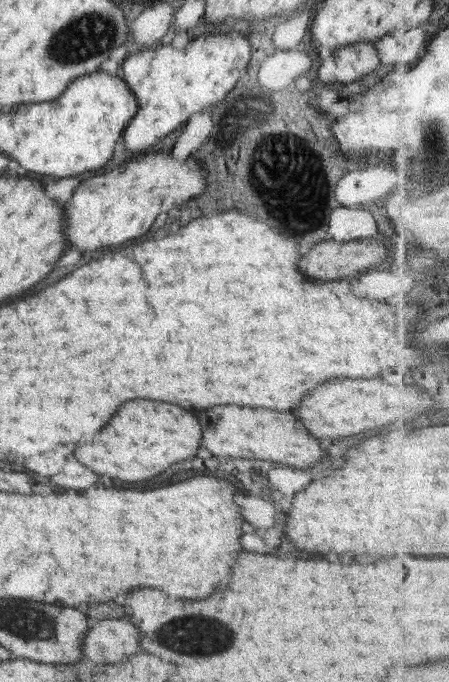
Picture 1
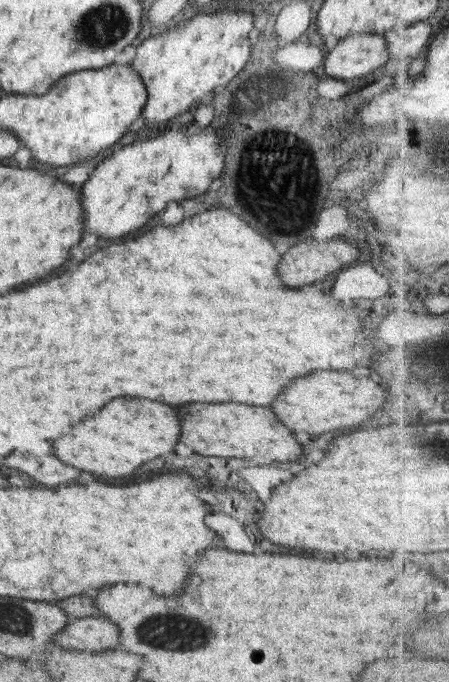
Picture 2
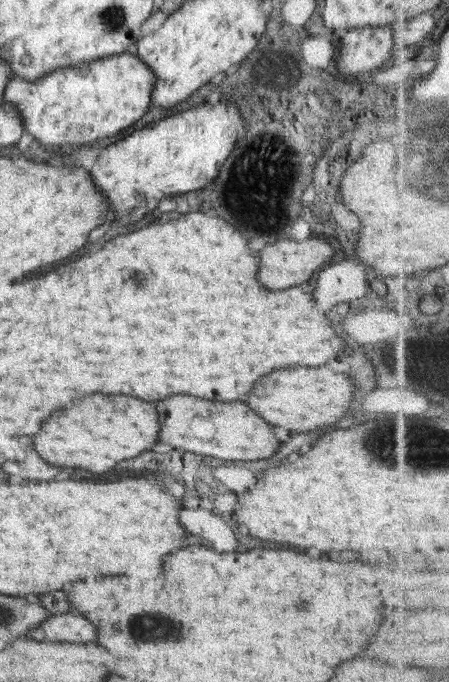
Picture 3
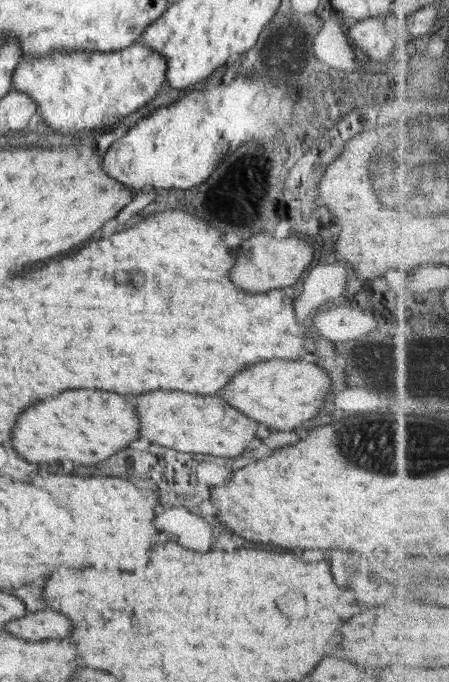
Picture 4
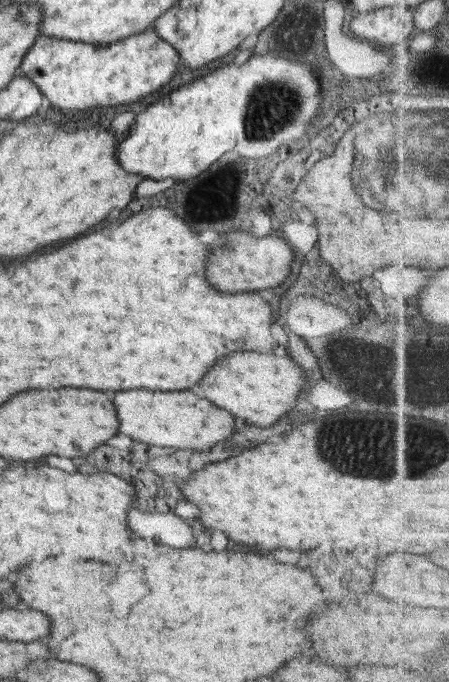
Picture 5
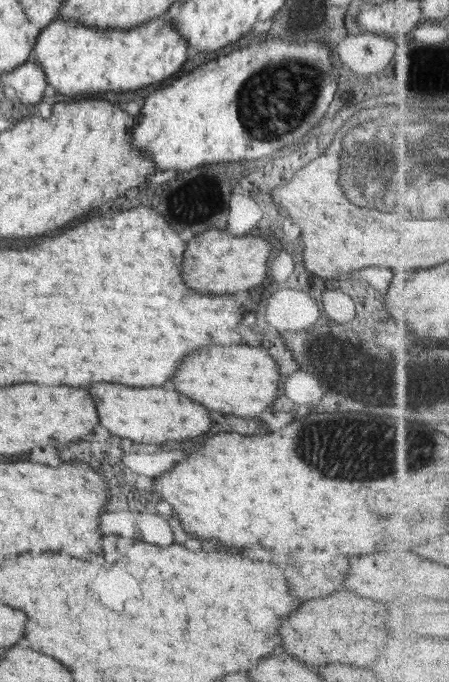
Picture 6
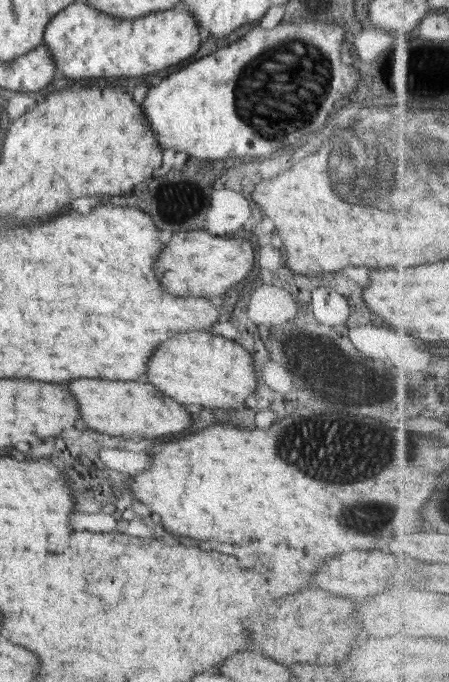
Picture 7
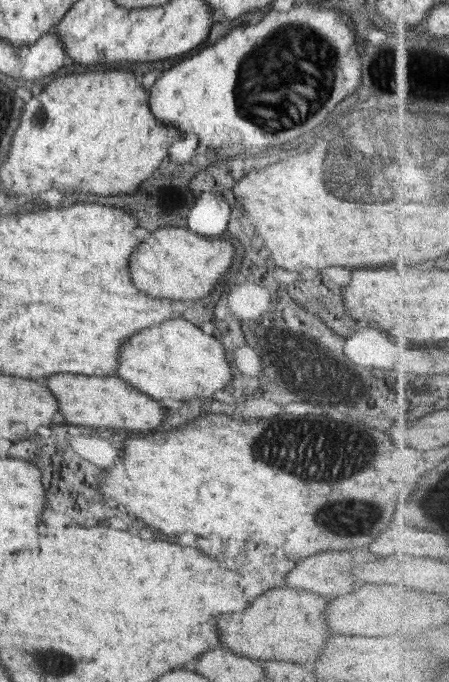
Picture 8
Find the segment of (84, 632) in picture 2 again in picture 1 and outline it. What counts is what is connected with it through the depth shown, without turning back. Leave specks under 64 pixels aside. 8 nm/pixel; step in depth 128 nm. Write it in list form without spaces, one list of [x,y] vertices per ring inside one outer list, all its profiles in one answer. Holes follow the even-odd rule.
[[[128,618],[104,619],[88,627],[82,639],[84,659],[90,663],[120,663],[142,652],[140,632]]]

